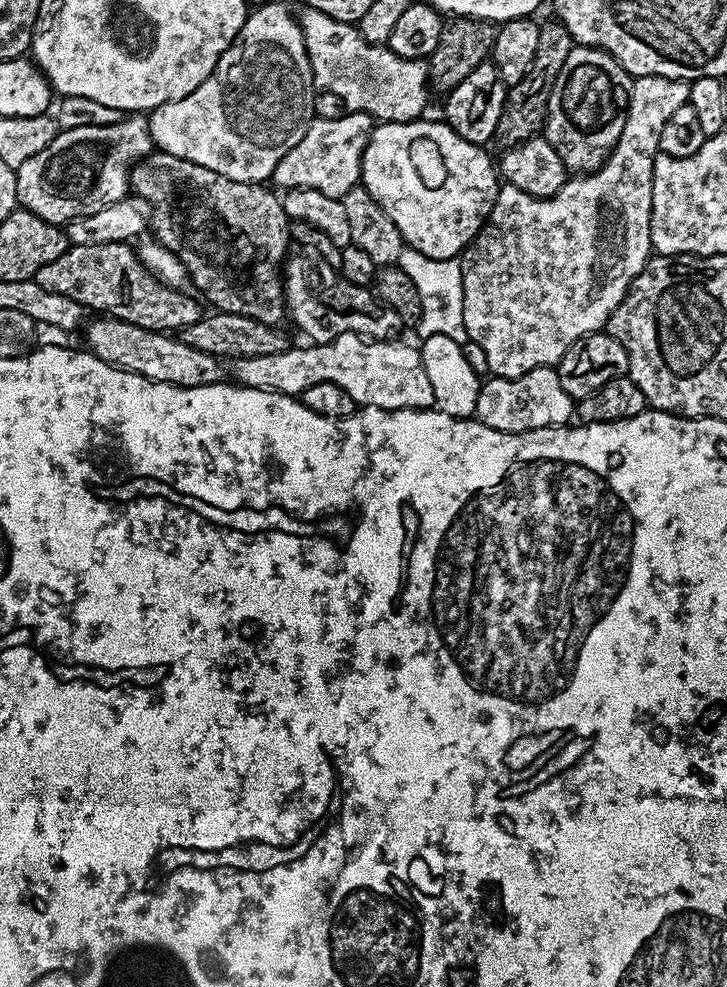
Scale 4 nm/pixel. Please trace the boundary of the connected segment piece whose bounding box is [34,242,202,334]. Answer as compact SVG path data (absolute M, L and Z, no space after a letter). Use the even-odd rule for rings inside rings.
M110 242L98 246L71 245L61 256L54 258L54 262L46 262L46 266L38 270L38 274L34 277L35 282L38 286L42 286L42 290L50 290L54 294L66 294L66 298L74 298L74 302L83 305L86 310L92 311L93 308L96 311L93 313L107 314L113 320L125 320L151 332L172 334L186 326L194 326L194 322L198 322L202 315L201 301L195 295L187 296L187 291L163 284L140 261L137 249L132 247L133 245L128 242L122 244Z

